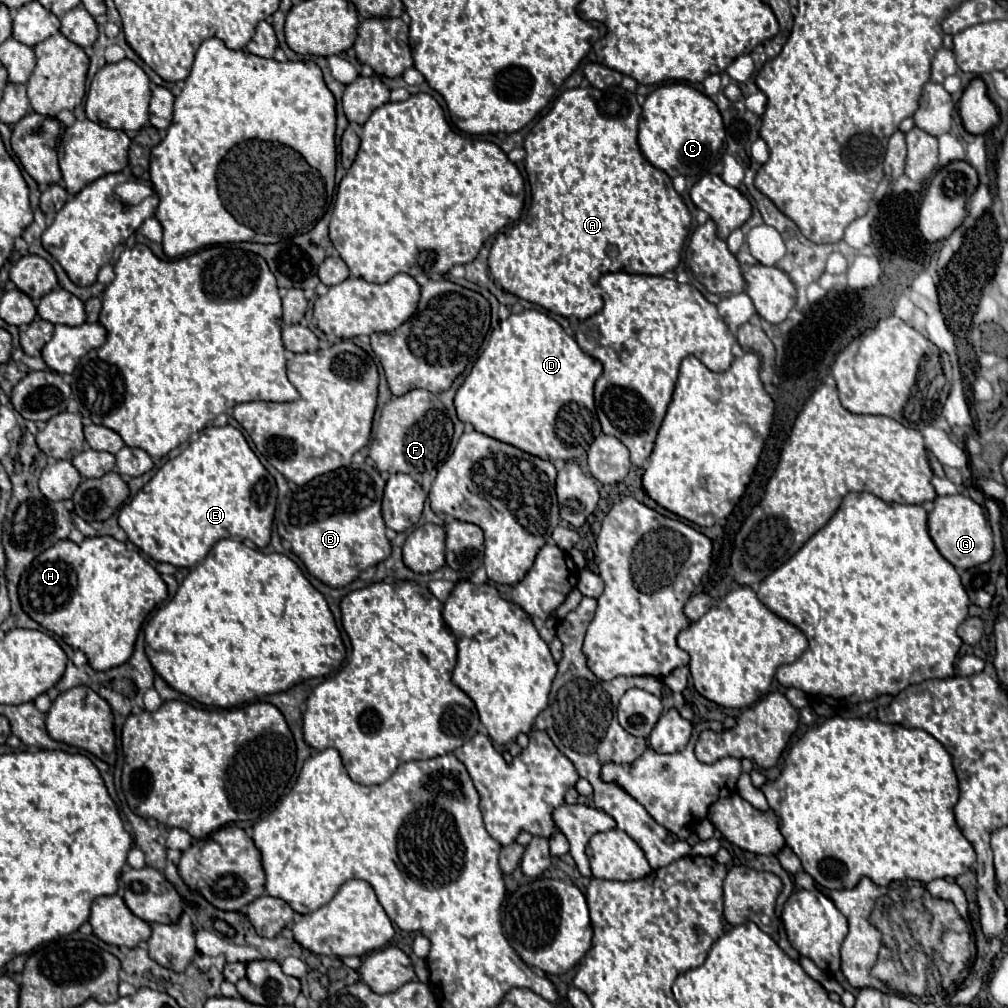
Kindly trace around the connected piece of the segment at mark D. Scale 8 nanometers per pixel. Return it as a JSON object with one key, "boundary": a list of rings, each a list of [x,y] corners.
{"boundary":[[[528,309],[520,315],[510,315],[506,321],[500,321],[500,325],[492,331],[486,349],[456,391],[454,405],[458,419],[462,423],[470,423],[478,433],[514,445],[520,451],[546,461],[574,461],[588,451],[594,439],[594,383],[600,375],[600,363],[588,357],[554,319],[550,319],[546,313]]]}

